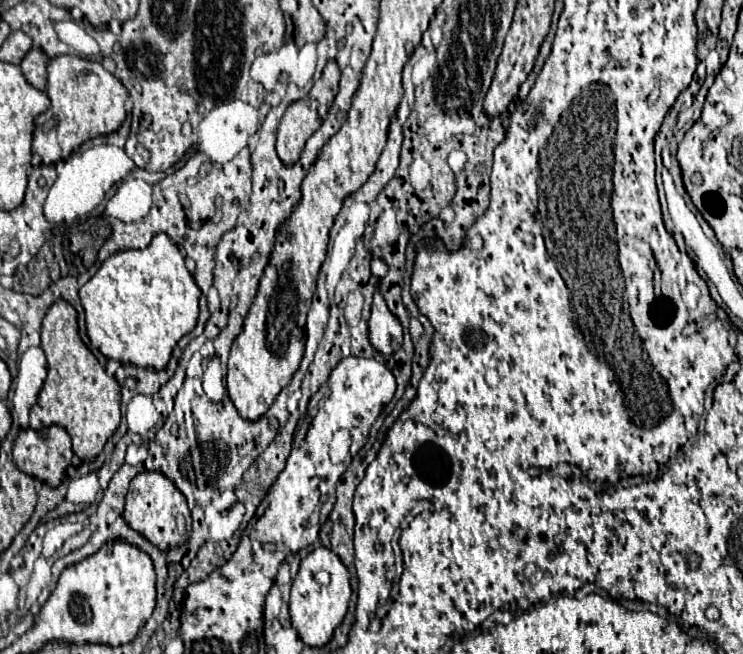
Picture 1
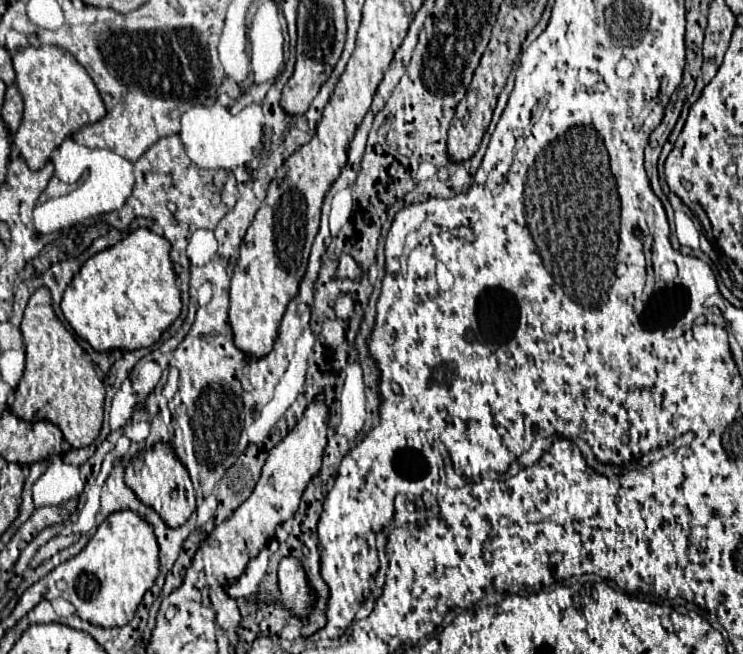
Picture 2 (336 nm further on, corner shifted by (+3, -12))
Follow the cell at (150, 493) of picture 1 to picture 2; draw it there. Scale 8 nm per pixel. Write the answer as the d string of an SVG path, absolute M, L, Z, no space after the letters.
M157 443L153 449L139 455L143 457L131 461L131 465L125 469L125 485L133 489L141 503L155 509L167 527L181 527L195 511L195 491L187 469L177 461L177 457L173 457L173 449L169 449L167 443Z

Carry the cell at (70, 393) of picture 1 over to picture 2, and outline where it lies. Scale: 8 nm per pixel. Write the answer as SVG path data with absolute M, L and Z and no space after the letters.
M41 287L31 295L21 321L21 333L25 341L27 363L13 395L11 411L23 421L33 421L35 417L47 419L61 429L71 447L89 447L101 431L105 387L97 377L91 357L57 319L47 287Z

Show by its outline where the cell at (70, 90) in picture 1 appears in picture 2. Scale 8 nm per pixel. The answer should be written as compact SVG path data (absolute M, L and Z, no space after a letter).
M53 45L21 49L13 53L13 67L17 73L17 87L25 101L23 121L13 135L13 143L21 151L29 169L39 171L65 137L75 135L83 125L97 123L105 117L107 109L85 67L65 49Z

